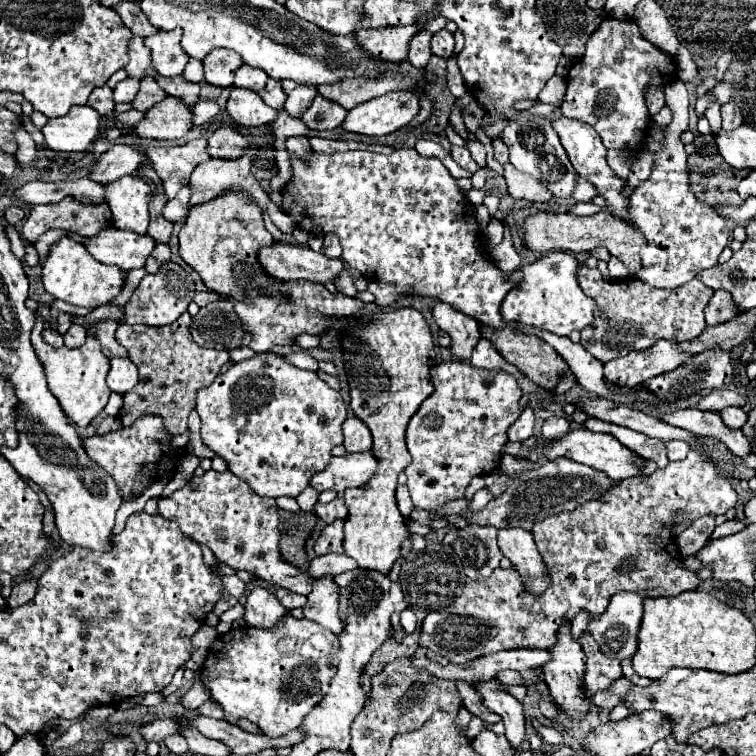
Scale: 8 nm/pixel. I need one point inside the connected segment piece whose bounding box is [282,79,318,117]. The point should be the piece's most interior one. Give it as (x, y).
(299, 97)

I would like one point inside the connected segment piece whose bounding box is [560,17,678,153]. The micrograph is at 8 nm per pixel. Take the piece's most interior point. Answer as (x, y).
(607, 88)

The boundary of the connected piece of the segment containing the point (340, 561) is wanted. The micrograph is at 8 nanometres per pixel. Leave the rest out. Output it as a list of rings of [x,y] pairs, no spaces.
[[[328,553],[322,557],[316,557],[310,561],[308,565],[308,575],[312,575],[314,579],[324,577],[324,575],[338,575],[344,571],[350,571],[356,567],[356,561],[350,559],[348,555],[336,555],[336,553]]]

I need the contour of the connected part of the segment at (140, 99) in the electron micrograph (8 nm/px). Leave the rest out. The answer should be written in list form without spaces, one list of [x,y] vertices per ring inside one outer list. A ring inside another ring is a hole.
[[[146,75],[146,77],[142,77],[142,81],[140,81],[140,91],[138,91],[136,99],[132,101],[132,107],[146,113],[150,107],[154,107],[154,105],[156,105],[158,101],[162,101],[164,97],[166,97],[164,89],[154,81],[154,77]]]

